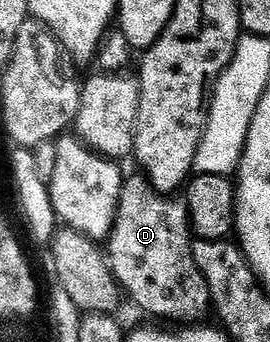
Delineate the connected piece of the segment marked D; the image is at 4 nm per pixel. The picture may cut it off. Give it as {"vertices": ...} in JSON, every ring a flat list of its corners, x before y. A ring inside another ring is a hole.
{"vertices":[[128,175,119,199,115,231,105,244,112,274,120,288,151,316,179,322,203,322,213,305,209,286,193,258,193,233,187,201,164,194,152,186,146,175]]}

